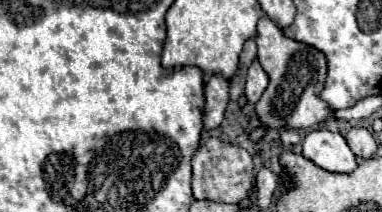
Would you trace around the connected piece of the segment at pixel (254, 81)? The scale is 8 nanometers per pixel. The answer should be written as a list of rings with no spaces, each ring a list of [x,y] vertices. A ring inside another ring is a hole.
[[[255,58],[255,62],[251,62],[251,66],[247,70],[247,84],[245,84],[245,96],[247,96],[247,100],[255,104],[261,98],[261,94],[265,92],[267,84],[269,84],[267,72],[259,64],[259,60]]]

